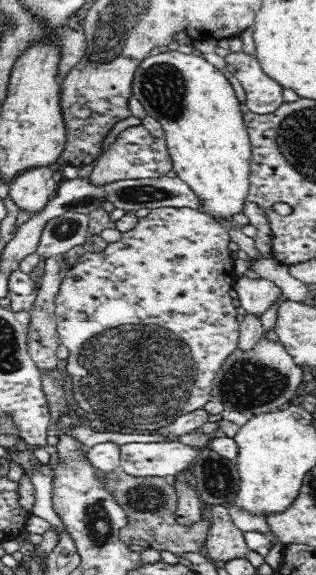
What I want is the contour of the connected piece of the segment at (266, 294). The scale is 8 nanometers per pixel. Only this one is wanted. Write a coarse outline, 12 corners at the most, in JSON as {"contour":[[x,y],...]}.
{"contour":[[238,276],[237,291],[245,313],[266,313],[281,296],[265,278]]}

